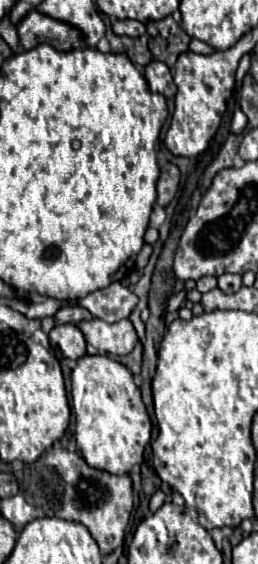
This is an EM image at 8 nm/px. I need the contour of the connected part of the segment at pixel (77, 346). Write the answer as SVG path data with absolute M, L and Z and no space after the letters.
M73 323L55 325L49 333L49 341L59 347L67 359L79 359L85 355L85 337Z

